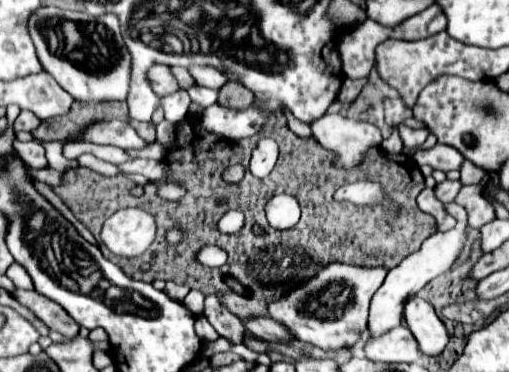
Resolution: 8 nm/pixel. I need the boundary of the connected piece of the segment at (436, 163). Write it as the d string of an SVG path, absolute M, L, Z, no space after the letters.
M437 143L431 149L417 151L413 155L413 159L417 161L417 165L429 165L429 167L421 167L421 171L423 171L425 177L429 177L433 173L433 169L439 169L443 173L451 171L453 167L457 169L461 165L461 161L463 161L463 157L453 147L447 147L447 145L441 145L441 143Z

